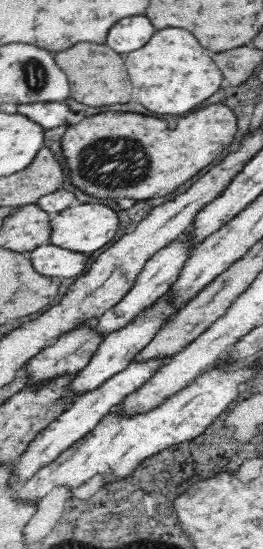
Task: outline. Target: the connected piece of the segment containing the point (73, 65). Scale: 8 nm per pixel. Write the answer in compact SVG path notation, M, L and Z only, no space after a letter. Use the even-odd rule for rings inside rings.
M78 43L72 49L54 55L54 59L56 59L58 67L62 67L62 71L66 71L66 75L70 79L70 87L74 87L72 97L76 101L90 105L90 107L116 105L116 103L128 103L130 101L132 85L128 81L126 67L124 67L124 63L120 63L122 57L118 53L114 53L110 47L96 45L96 43Z

